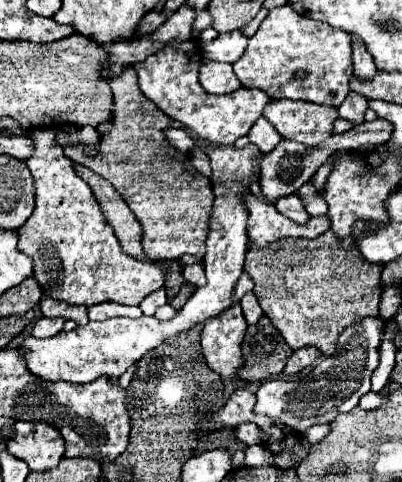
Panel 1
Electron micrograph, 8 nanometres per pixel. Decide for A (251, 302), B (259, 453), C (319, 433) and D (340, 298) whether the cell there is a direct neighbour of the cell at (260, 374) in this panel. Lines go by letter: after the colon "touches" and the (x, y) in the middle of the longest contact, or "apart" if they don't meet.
A: touches (256, 322)
B: apart
C: apart
D: touches (279, 331)

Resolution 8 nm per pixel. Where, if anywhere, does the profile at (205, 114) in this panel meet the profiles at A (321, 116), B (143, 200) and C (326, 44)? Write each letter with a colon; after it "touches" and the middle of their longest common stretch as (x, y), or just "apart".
A: touches (264, 106)
B: touches (146, 96)
C: touches (258, 89)

